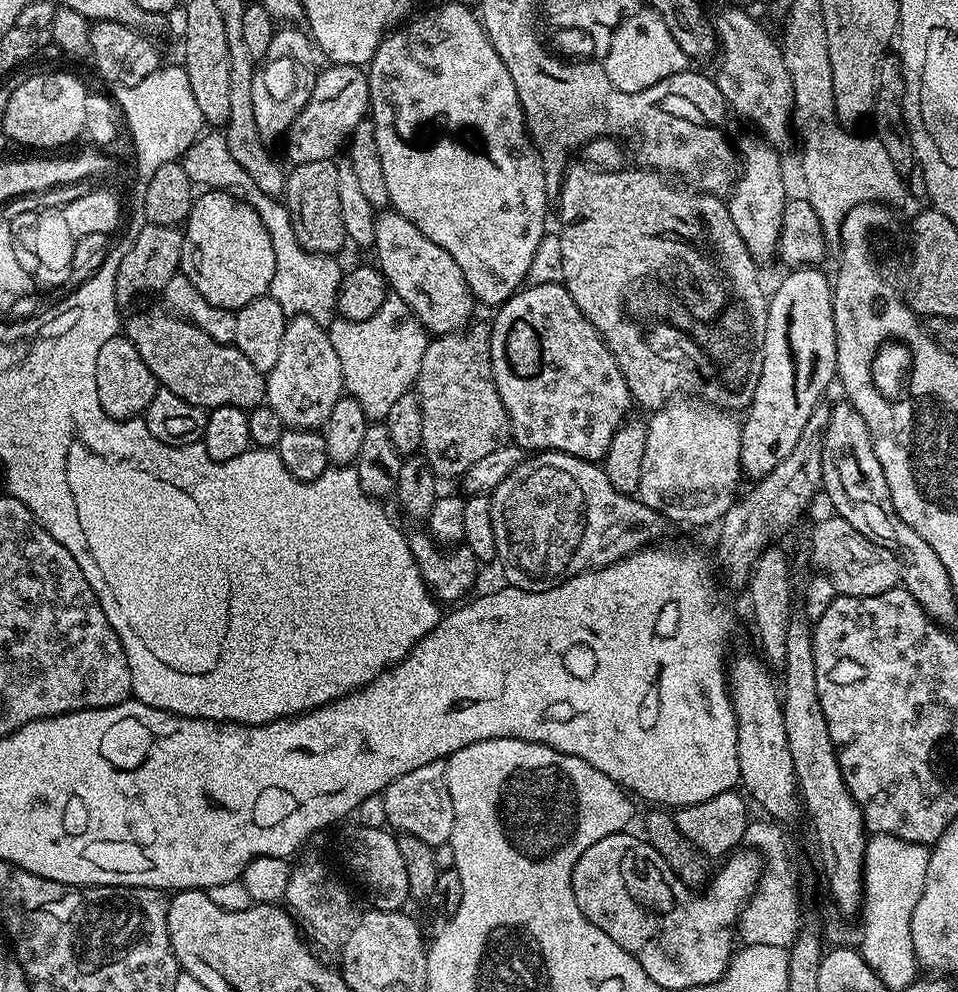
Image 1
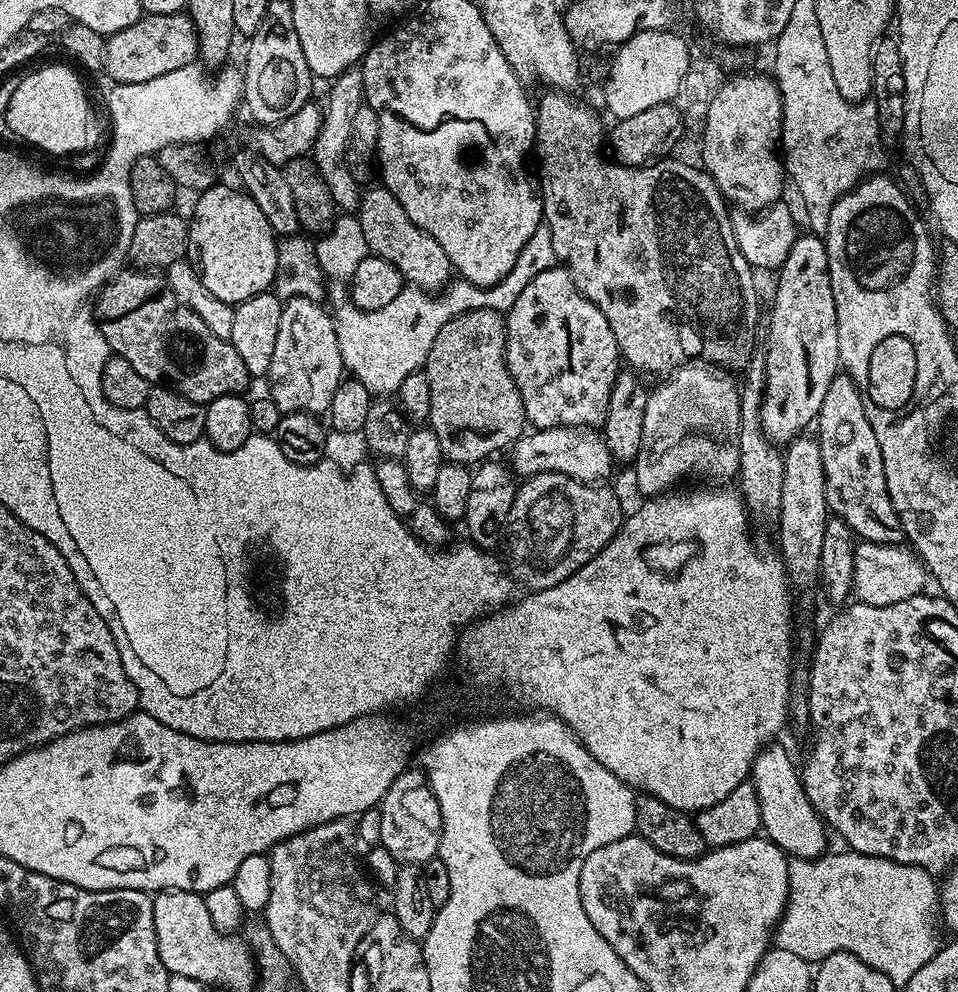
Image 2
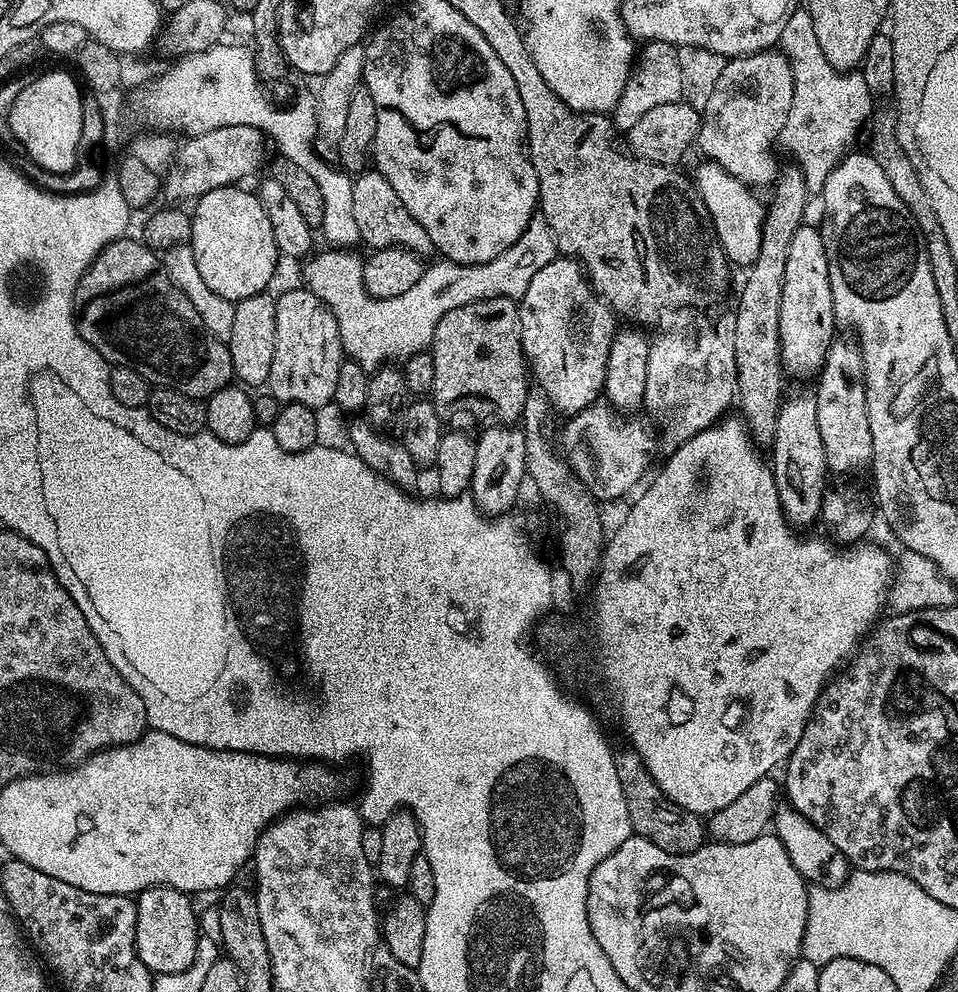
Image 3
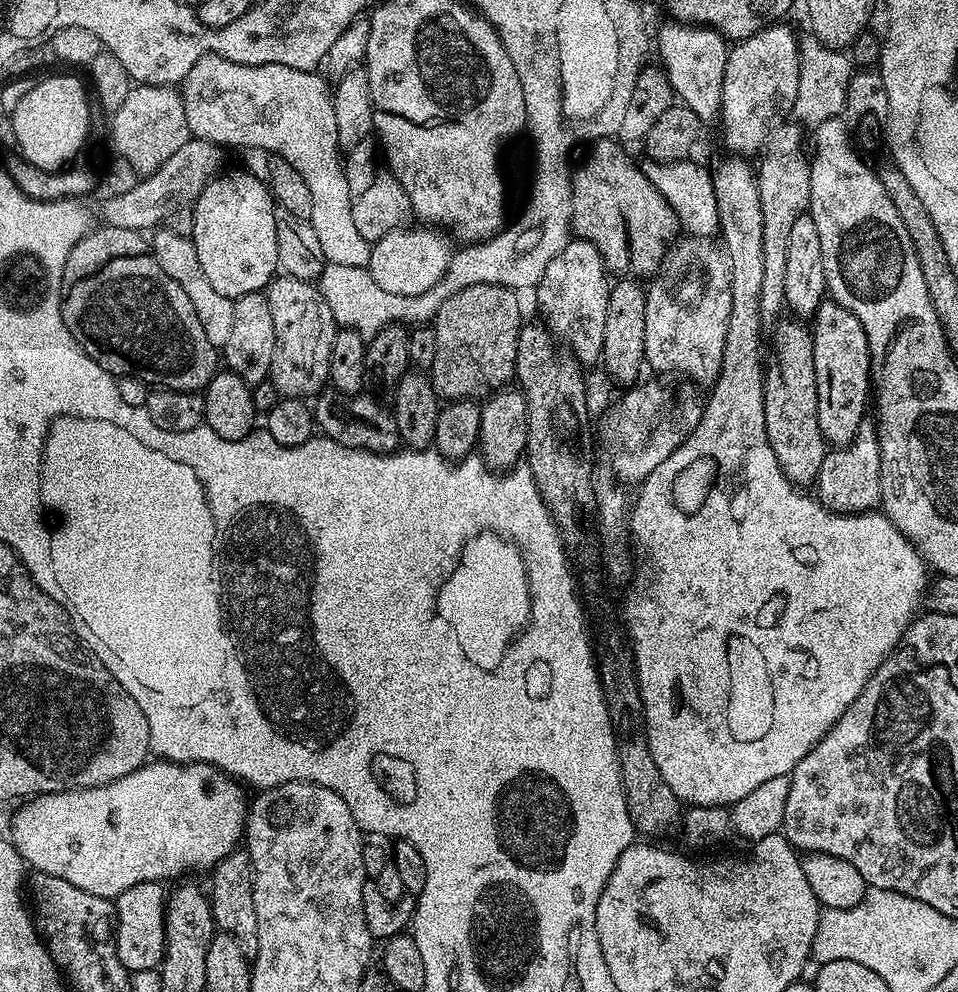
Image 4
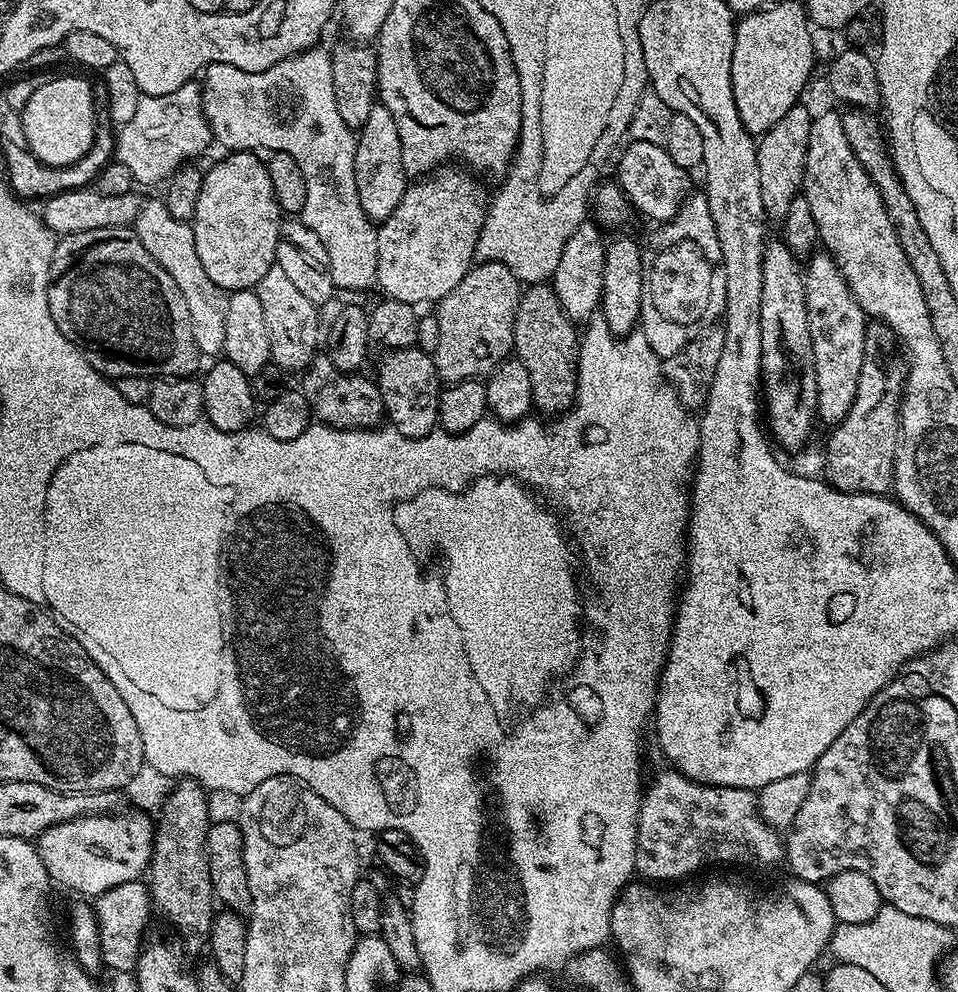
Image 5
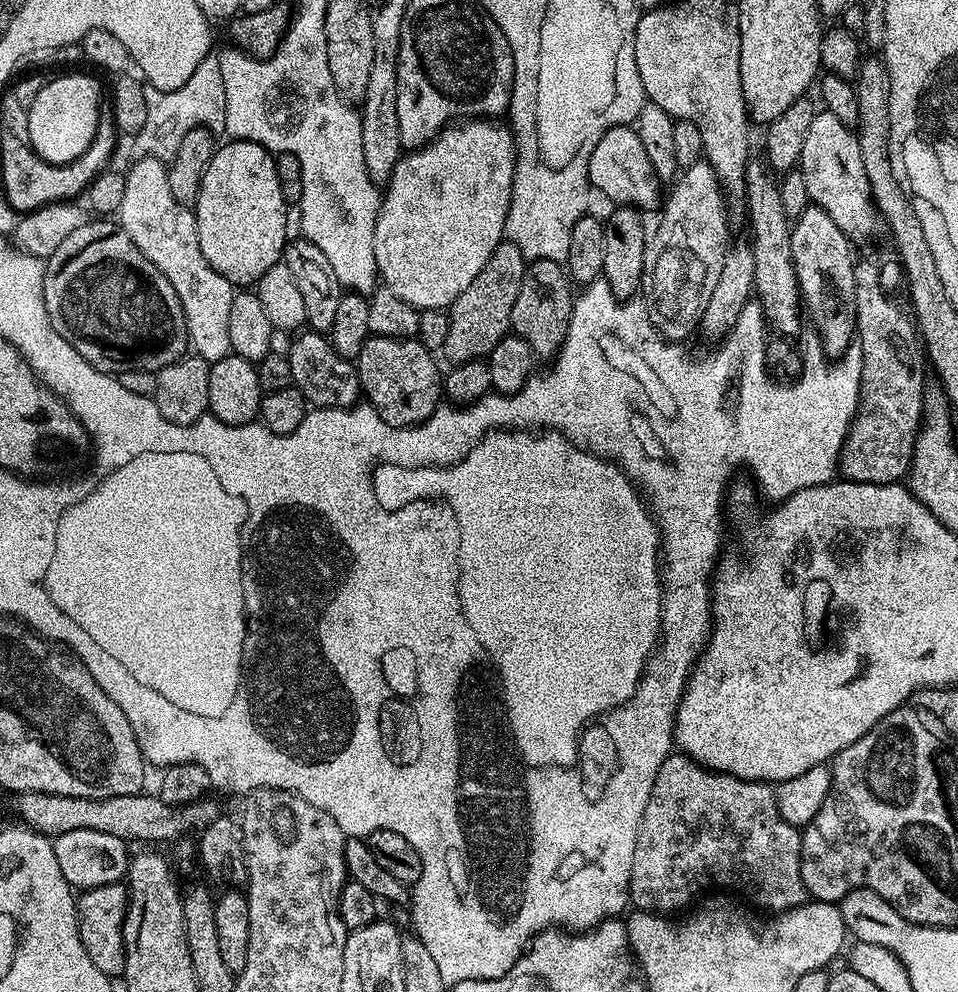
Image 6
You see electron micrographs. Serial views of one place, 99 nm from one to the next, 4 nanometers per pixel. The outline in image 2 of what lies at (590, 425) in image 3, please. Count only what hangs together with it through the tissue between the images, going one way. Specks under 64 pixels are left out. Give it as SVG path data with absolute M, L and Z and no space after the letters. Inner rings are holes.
M538 428L525 431L512 443L510 467L517 477L527 478L543 472L562 472L575 480L607 481L614 461L599 431L586 428Z

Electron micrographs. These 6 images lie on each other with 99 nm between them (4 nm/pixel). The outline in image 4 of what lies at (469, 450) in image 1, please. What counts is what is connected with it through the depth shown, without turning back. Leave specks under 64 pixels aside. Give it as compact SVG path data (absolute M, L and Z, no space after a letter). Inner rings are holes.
M479 284L458 290L436 311L434 327L438 338L438 351L430 369L430 379L437 397L445 401L476 400L487 398L493 392L511 385L516 375L516 355L518 354L518 334L522 327L520 320L520 300L515 291L500 284Z

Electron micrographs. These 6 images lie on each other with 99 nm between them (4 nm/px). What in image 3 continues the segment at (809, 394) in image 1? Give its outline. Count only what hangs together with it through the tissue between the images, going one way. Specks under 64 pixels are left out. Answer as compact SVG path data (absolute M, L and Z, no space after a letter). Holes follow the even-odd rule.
M805 222L801 224L798 230L794 230L794 238L790 242L790 250L786 257L786 274L782 278L782 311L778 313L778 334L780 335L780 363L784 365L785 373L789 377L819 377L820 368L824 364L824 359L830 350L834 337L837 335L836 328L838 329L838 321L836 319L836 311L834 310L834 298L830 294L830 262L826 258L826 246L822 242L822 234L820 233L819 227L815 223Z

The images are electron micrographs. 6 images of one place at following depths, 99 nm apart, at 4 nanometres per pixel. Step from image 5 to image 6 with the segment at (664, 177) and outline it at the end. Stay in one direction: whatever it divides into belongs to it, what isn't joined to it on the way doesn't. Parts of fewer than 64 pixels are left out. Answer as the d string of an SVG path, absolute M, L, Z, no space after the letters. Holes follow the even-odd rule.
M623 124L608 128L602 138L598 138L598 146L594 146L594 154L588 163L588 183L596 188L616 206L631 206L637 210L652 208L661 203L660 187L662 181L656 175L650 162L650 154L646 154L646 146L642 146L642 138L635 127Z

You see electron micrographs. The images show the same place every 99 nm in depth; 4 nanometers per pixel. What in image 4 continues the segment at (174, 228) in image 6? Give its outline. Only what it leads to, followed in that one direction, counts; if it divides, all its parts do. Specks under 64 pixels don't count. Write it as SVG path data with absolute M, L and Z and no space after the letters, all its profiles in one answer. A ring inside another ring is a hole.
M164 226L153 231L151 236L150 251L158 266L162 266L162 270L166 270L166 274L170 274L170 278L174 278L174 282L178 282L182 290L186 290L186 295L194 305L194 314L198 314L198 322L202 322L202 331L206 334L206 338L210 338L210 346L223 350L230 339L234 322L233 297L218 294L218 290L214 290L213 284L206 279L206 273L202 271L202 262L198 262L198 250L194 250L191 235L176 233L169 226Z

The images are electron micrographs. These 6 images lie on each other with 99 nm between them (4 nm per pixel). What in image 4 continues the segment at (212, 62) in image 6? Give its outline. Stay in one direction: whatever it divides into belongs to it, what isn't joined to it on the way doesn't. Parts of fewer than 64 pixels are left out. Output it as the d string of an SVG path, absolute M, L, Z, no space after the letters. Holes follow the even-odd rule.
M136 84L126 102L122 102L118 111L111 113L110 136L116 139L115 155L130 162L141 177L149 176L172 154L182 150L190 139L183 95L168 86Z

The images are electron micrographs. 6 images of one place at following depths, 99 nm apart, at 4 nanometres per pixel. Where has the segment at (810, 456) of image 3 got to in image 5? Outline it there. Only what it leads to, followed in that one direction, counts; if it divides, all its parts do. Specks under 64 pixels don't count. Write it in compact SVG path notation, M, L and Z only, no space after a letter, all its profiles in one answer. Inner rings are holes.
M769 239L762 258L762 358L760 384L762 408L768 411L766 428L771 439L784 448L800 448L812 432L816 416L816 375L814 350L810 342L810 322L806 318L804 273L797 257L784 245L783 239Z

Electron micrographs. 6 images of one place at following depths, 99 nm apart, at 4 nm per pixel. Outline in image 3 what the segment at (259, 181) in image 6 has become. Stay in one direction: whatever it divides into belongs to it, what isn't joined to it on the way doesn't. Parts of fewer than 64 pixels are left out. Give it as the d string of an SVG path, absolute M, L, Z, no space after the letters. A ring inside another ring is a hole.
M229 186L227 188L215 188L195 201L196 208L190 212L190 239L192 238L191 263L196 273L214 290L214 294L222 294L222 298L230 301L238 301L242 298L250 298L254 294L265 291L276 272L276 260L278 253L274 234L270 230L269 219L262 210L259 195L255 191L247 192L244 186Z

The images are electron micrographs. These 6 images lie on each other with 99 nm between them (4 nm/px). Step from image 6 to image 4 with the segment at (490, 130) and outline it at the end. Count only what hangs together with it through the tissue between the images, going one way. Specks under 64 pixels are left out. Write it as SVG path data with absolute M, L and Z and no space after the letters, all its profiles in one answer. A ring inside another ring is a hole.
M428 226L395 228L372 244L368 273L389 294L417 296L426 294L444 275L452 261L453 249L443 240L439 231Z

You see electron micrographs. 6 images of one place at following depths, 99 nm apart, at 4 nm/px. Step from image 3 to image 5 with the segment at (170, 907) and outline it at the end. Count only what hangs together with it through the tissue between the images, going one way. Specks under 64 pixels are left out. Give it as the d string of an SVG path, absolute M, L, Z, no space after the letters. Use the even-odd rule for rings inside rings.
M143 879L122 882L122 886L114 886L95 897L94 911L98 922L103 967L112 972L135 973L140 949L146 943L144 931L148 928L148 915L153 915L154 912L149 885Z

